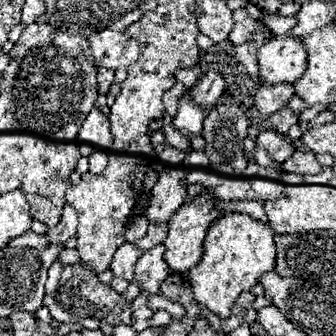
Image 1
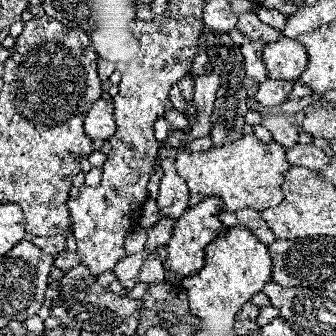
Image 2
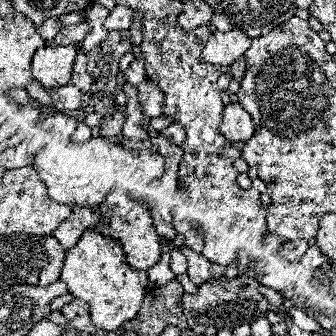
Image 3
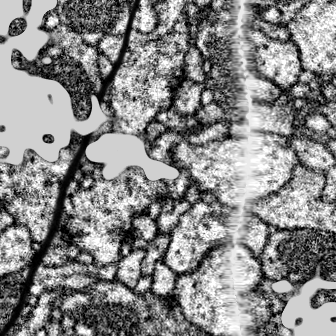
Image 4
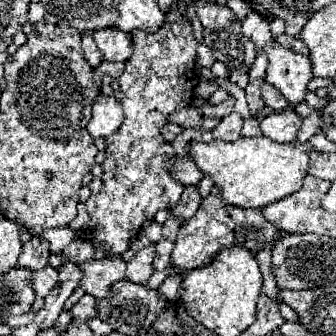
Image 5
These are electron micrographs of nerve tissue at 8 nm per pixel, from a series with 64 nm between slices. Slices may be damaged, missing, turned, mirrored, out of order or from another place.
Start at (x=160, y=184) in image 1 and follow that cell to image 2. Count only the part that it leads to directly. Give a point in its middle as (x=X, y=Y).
(x=174, y=198)

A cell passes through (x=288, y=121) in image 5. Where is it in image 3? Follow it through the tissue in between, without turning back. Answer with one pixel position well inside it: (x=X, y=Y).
(x=54, y=128)

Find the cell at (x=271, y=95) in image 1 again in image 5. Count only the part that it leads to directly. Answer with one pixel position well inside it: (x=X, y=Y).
(x=273, y=98)

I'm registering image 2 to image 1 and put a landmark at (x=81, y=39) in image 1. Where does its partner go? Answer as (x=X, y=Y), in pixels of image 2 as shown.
(x=82, y=34)

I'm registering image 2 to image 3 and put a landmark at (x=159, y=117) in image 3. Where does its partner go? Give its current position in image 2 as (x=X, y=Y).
(x=180, y=114)

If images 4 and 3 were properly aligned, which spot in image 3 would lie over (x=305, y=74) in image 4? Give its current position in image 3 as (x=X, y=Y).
(x=26, y=84)

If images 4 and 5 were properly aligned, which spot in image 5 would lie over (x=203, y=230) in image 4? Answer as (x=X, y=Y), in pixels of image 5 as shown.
(x=209, y=228)

